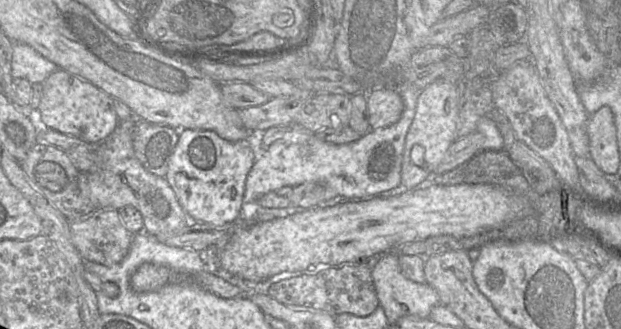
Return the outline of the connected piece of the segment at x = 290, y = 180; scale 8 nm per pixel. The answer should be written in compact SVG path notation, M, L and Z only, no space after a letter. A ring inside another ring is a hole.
M402 83L394 88L404 104L400 120L391 126L370 130L355 142L330 144L320 139L316 133L291 125L290 131L270 145L251 168L245 183L244 204L257 204L257 200L269 192L308 182L324 184L335 192L335 197L363 201L375 199L379 194L398 187L401 184L405 140L422 90Z

